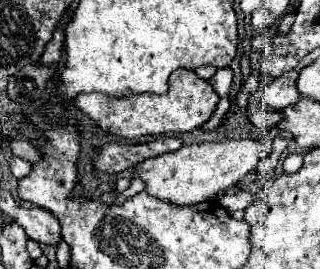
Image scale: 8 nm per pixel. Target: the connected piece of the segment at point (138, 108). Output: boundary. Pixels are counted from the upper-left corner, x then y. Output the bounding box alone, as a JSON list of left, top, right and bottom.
[74,70,218,138]

